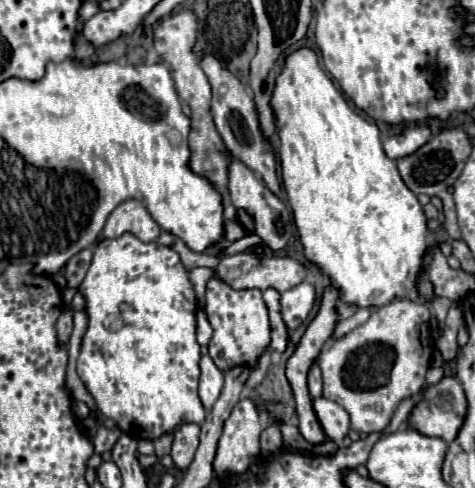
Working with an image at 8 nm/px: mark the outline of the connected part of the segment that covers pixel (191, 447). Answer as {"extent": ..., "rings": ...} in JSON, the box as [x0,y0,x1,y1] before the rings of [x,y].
{"extent":[170,423,200,471],"rings":[[[194,423],[180,425],[173,432],[173,443],[170,455],[174,465],[180,471],[186,471],[186,467],[192,463],[194,453],[198,449],[198,435],[200,435],[200,427],[194,425]]]}

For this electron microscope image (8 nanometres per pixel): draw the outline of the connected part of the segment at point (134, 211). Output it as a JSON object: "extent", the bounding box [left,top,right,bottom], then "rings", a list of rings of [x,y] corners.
{"extent":[104,199,160,243],"rings":[[[128,199],[124,203],[120,203],[108,217],[106,225],[104,225],[104,237],[114,239],[120,237],[122,233],[132,233],[136,235],[140,241],[148,243],[148,241],[156,241],[160,235],[160,227],[158,223],[150,217],[150,213],[146,211],[146,207],[136,201],[136,199]]]}

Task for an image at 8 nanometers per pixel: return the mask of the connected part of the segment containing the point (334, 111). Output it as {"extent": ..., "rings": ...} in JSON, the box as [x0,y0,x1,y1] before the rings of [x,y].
{"extent":[270,47,428,307],"rings":[[[302,47],[294,53],[290,53],[284,59],[284,67],[282,73],[276,79],[276,87],[270,99],[270,105],[274,107],[274,117],[276,117],[276,125],[278,125],[278,137],[280,137],[280,165],[282,165],[282,183],[287,195],[287,203],[290,205],[293,213],[294,223],[298,230],[299,240],[302,241],[304,255],[310,263],[316,263],[324,275],[328,275],[332,279],[332,283],[342,291],[342,299],[348,303],[354,303],[358,307],[382,307],[388,301],[396,299],[396,297],[408,297],[412,301],[418,301],[418,291],[416,291],[416,281],[420,275],[420,267],[422,267],[422,257],[426,251],[426,235],[428,235],[428,227],[426,227],[426,217],[422,211],[422,205],[418,203],[416,195],[402,183],[402,177],[398,175],[396,169],[396,161],[388,159],[382,143],[380,143],[380,131],[374,123],[366,121],[364,117],[360,117],[342,97],[342,93],[334,87],[334,83],[330,81],[330,77],[320,69],[318,57],[312,49]]]}

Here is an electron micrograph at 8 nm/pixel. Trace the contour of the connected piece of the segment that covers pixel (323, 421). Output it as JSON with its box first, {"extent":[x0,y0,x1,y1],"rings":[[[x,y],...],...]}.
{"extent":[312,397,350,443],"rings":[[[324,397],[314,399],[312,407],[314,407],[314,413],[320,421],[320,427],[322,427],[324,435],[328,439],[340,443],[348,435],[348,429],[350,429],[348,413],[338,403],[334,403],[330,399],[324,399]]]}

